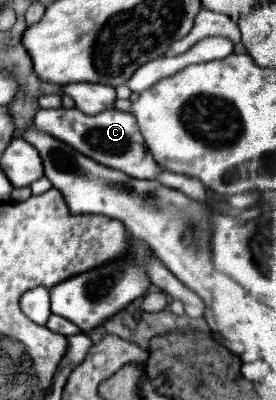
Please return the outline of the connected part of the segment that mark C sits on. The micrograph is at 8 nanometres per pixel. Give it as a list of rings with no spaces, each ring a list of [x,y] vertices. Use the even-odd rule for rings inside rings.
[[[78,108],[38,110],[38,114],[34,118],[34,126],[42,128],[50,136],[70,144],[80,154],[96,160],[98,164],[120,170],[130,178],[150,180],[164,170],[152,160],[152,156],[148,156],[148,150],[144,148],[144,140],[140,138],[140,130],[136,128],[136,118],[130,112],[120,112],[116,108],[110,108],[100,114],[88,116],[88,114],[80,112]]]

